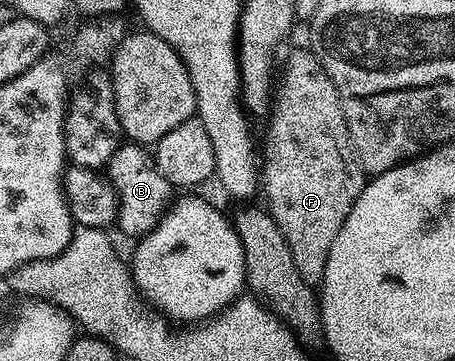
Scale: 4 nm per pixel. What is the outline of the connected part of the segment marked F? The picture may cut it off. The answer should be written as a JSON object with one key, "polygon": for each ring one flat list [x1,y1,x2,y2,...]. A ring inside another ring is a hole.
{"polygon":[[304,50,290,53,285,68,282,71,280,68,279,82,271,99,271,110,267,115,269,132,265,135,263,195,265,191,267,210,275,225,279,225,291,249,299,277,303,277,309,287,316,288,327,269,331,245,335,237,339,237,339,229,343,229,343,221,347,221,347,213,351,213,367,179,353,153,353,144,349,141,349,130,345,124,337,87,329,80,312,50]]}

